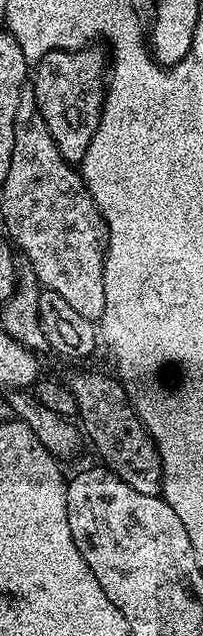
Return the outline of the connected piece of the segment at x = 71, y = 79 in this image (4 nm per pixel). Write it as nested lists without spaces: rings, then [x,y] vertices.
[[[82,46],[78,49],[56,49],[44,55],[34,68],[30,87],[34,90],[34,98],[42,118],[46,122],[46,130],[54,138],[62,158],[69,164],[76,166],[84,159],[86,150],[94,138],[94,134],[100,125],[102,110],[104,109],[104,97],[106,95],[106,71],[108,64],[106,56],[94,50],[92,46]]]

